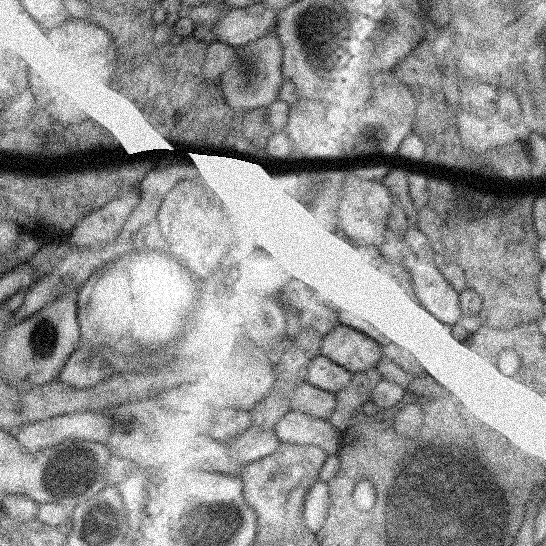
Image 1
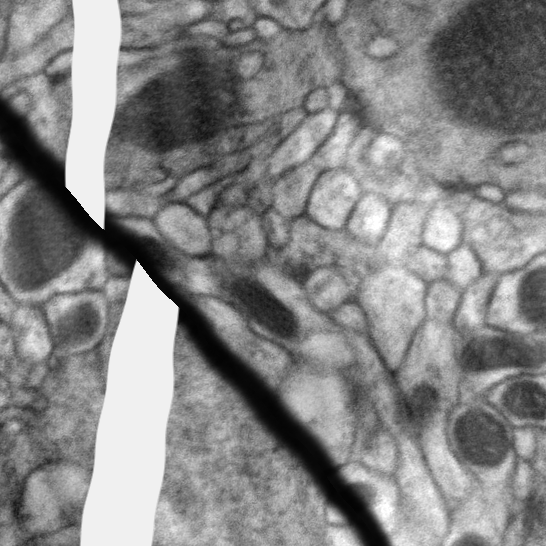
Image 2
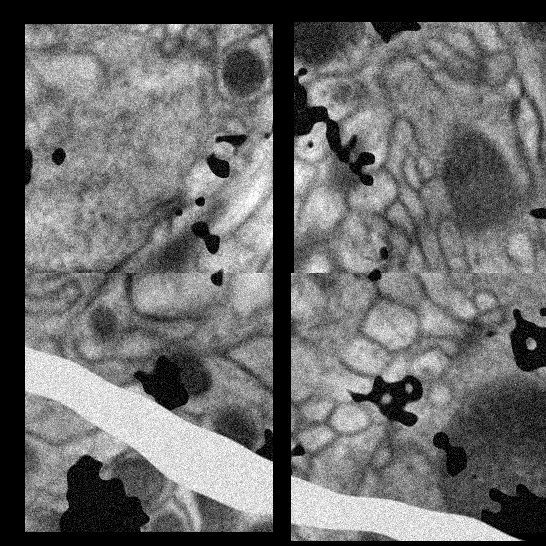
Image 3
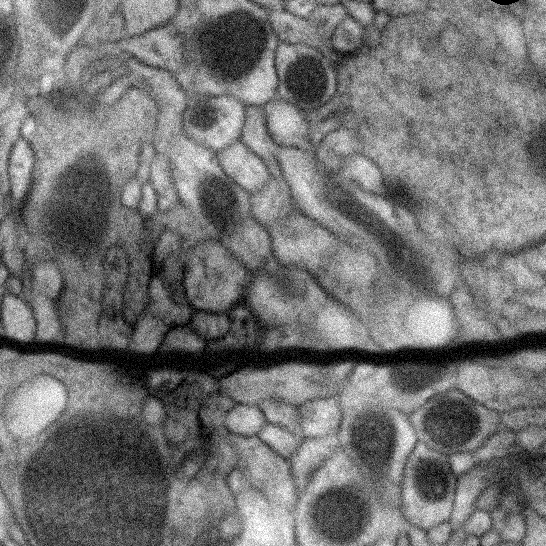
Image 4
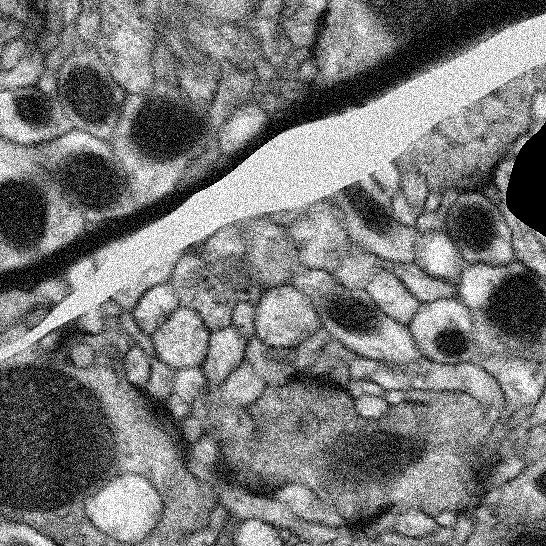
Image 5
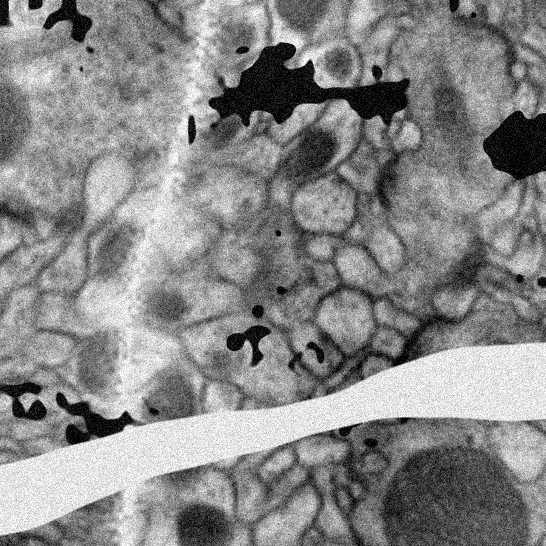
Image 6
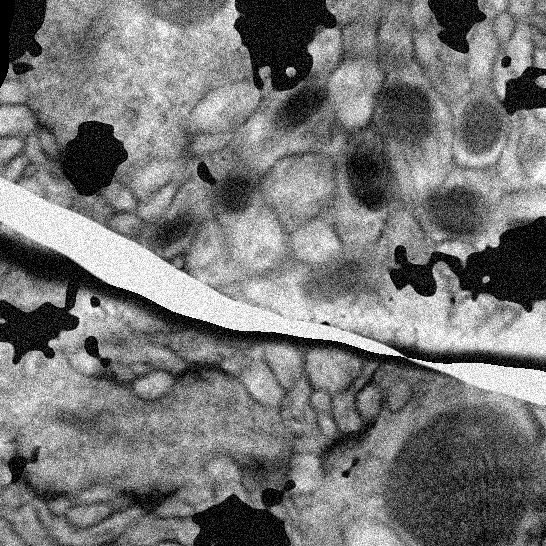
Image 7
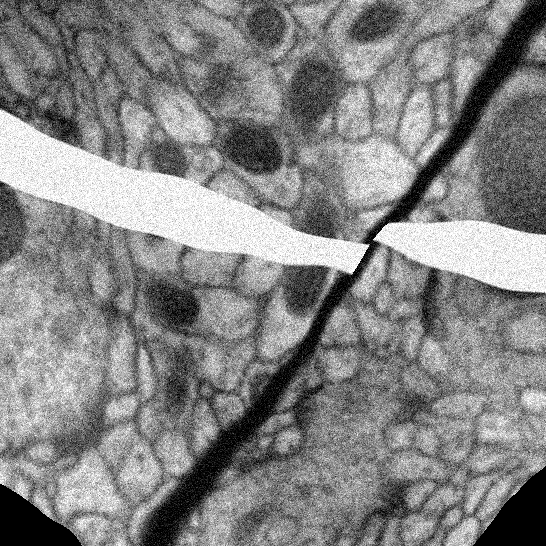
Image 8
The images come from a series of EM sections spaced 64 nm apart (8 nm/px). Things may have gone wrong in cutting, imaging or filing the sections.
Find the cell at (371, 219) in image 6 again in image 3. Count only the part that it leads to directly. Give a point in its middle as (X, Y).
(418, 272)

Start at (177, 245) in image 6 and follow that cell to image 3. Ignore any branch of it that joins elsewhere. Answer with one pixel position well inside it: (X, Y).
(233, 269)

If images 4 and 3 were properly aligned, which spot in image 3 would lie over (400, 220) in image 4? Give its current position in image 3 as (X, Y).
(166, 232)

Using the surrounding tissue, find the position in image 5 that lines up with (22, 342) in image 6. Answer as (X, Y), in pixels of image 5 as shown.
(206, 45)

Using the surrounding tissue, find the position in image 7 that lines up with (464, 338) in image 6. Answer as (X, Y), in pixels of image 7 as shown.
(340, 495)

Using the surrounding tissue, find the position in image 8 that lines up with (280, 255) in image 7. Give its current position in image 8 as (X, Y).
(253, 307)

